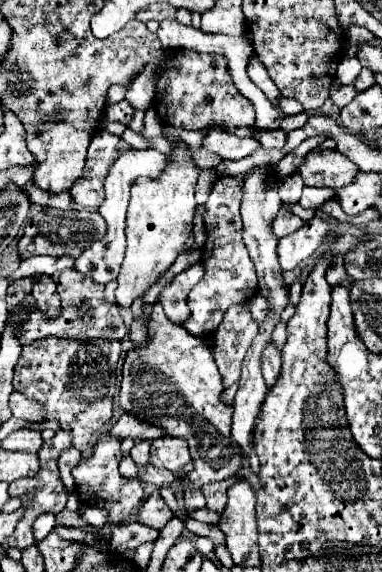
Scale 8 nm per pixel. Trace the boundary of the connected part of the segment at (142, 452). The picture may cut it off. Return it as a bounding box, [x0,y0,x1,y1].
[129,442,149,466]

